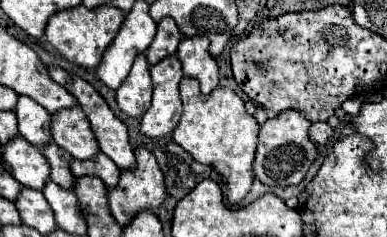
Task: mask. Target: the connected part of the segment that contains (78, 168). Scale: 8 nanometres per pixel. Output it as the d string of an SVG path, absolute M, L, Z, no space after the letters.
M99 152L91 160L73 160L69 168L77 178L79 176L99 176L107 188L113 188L119 182L119 168L103 152Z

